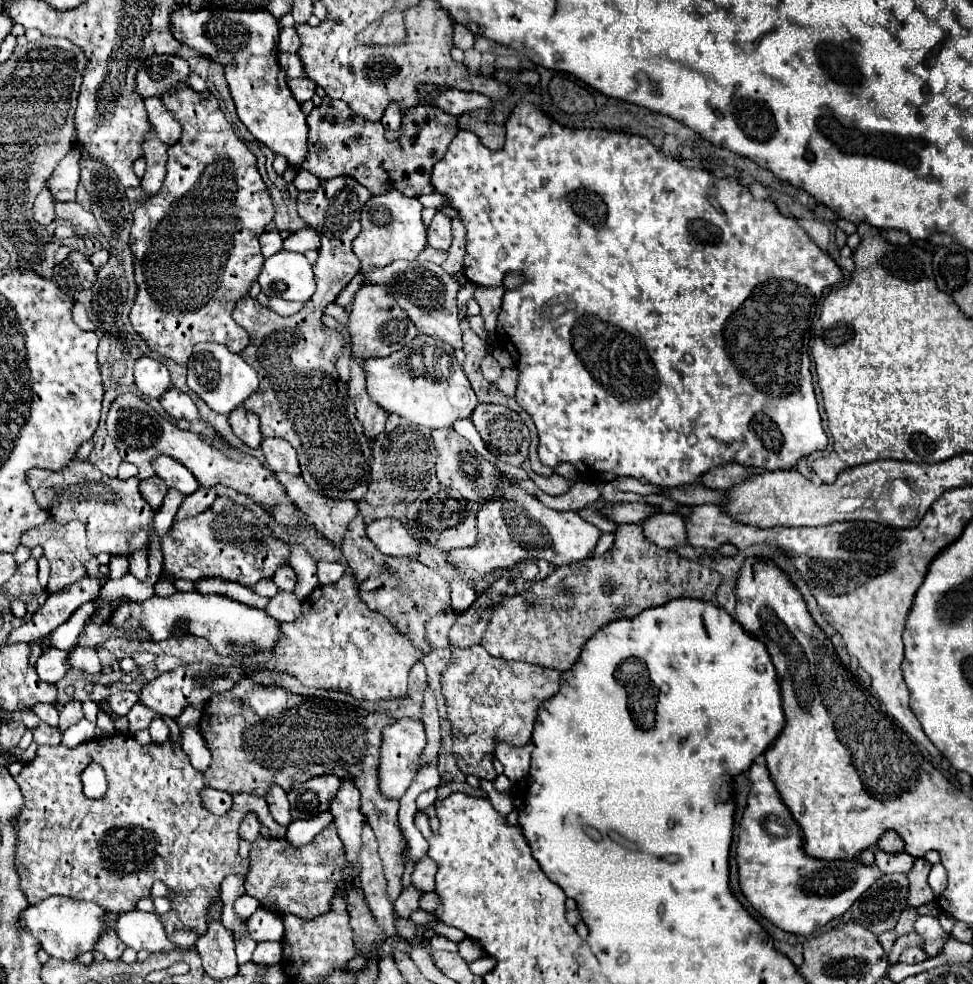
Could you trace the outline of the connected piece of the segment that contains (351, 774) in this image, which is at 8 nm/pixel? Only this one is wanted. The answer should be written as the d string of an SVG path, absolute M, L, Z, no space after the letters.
M243 678L233 690L215 694L203 710L199 728L213 754L213 762L203 774L203 782L205 786L225 792L265 796L271 784L279 784L289 792L295 782L305 782L319 774L353 778L361 792L361 812L373 826L379 842L387 894L393 904L403 890L401 876L405 868L405 838L397 820L399 800L383 800L383 796L379 796L381 730L391 722L393 718L387 712L377 714L343 702L297 696L285 688L261 686L251 678Z

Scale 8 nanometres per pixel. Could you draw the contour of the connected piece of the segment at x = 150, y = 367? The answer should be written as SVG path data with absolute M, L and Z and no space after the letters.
M139 358L135 362L135 386L149 398L159 398L169 386L169 370L153 358Z

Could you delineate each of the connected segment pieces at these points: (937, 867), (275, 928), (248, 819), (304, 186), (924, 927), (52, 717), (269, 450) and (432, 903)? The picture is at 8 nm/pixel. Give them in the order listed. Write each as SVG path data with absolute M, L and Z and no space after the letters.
M933 864L931 872L929 872L929 886L935 892L935 896L943 894L943 890L947 888L947 872L941 864Z
M261 908L247 920L247 932L255 942L281 940L283 938L283 920L275 912Z
M247 814L247 816L245 816L245 820L241 822L239 836L241 836L241 838L245 838L247 842L255 842L255 840L257 840L257 836L259 836L259 826L261 826L259 818L257 818L255 814Z
M299 168L299 172L297 172L297 176L295 176L293 184L295 184L295 188L297 188L297 190L305 190L305 192L309 192L309 190L315 190L315 188L317 188L319 178L317 178L317 176L313 176L311 172L307 172L307 170Z
M919 916L915 922L915 932L921 936L921 942L923 942L921 948L929 958L937 956L949 938L935 916Z
M35 704L35 708L31 708L31 712L35 716L39 716L39 720L47 722L49 726L55 726L59 722L59 708L53 704Z
M265 438L261 444L261 450L267 458L267 464L273 472L291 472L299 474L299 460L297 452L287 444L287 440L279 438Z
M434 891L424 893L419 901L419 907L427 912L435 912L439 905L440 900Z

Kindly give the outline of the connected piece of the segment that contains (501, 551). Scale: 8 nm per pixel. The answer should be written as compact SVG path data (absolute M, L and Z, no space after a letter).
M507 484L507 488L503 488L503 492L505 492L503 498L491 500L491 502L483 504L483 508L479 510L477 544L469 546L469 548L459 548L459 550L447 552L447 560L465 574L465 580L457 578L449 584L451 586L451 604L459 612L465 612L471 606L471 602L475 600L475 592L473 592L471 584L477 578L485 576L487 572L495 570L497 566L515 566L523 560L537 560L537 558L545 558L555 566L575 564L575 562L591 558L593 548L597 546L597 542L601 538L599 528L595 528L593 524L589 524L575 512L555 512L555 510L539 504L539 500L535 500L535 496L529 496L515 484Z

